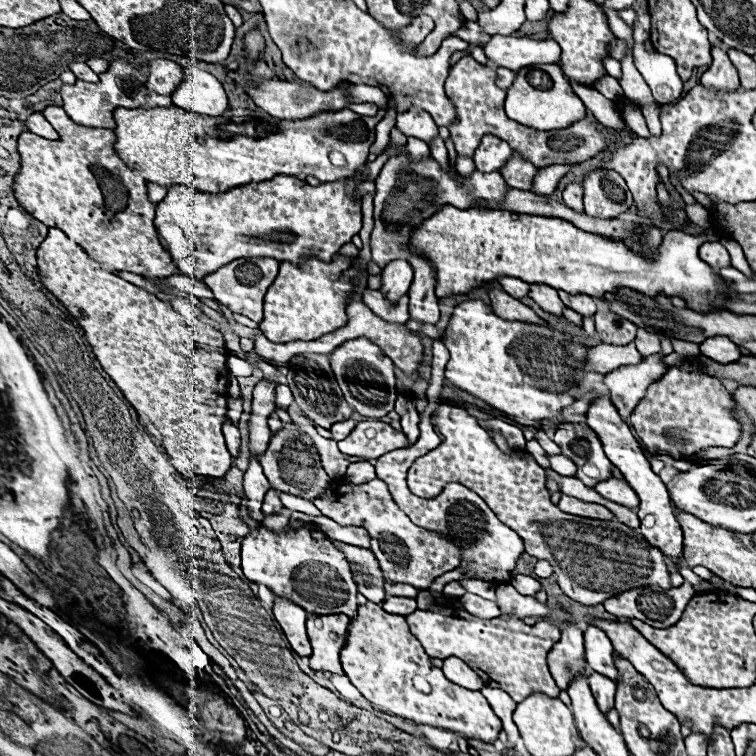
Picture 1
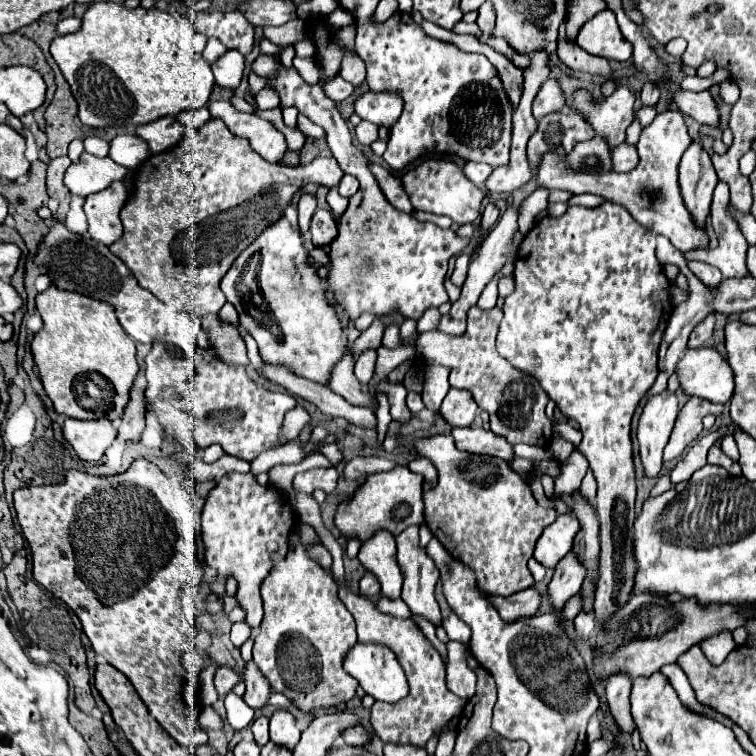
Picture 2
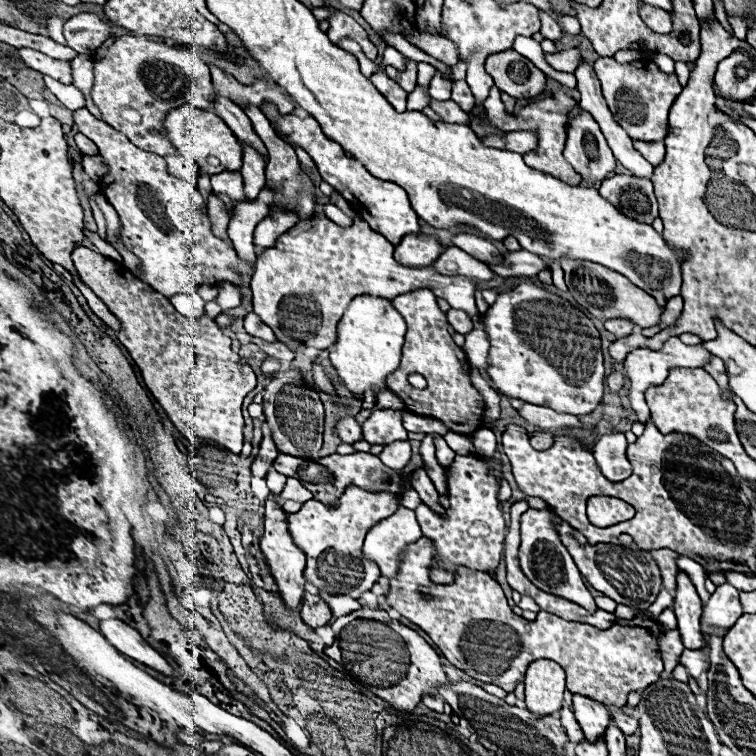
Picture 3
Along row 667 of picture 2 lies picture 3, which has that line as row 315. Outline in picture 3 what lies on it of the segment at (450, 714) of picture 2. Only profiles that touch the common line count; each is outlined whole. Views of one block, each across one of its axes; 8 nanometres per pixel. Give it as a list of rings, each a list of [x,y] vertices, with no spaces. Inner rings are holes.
[[[414,290],[400,294],[390,300],[392,306],[402,314],[408,324],[406,342],[402,348],[402,362],[398,372],[388,376],[388,388],[402,398],[404,408],[418,416],[432,416],[440,420],[450,432],[472,434],[482,424],[484,398],[474,390],[470,382],[470,366],[462,348],[458,348],[448,332],[446,314],[438,308],[436,296],[430,290]],[[408,374],[422,374],[428,382],[424,390],[418,390],[408,384]]]

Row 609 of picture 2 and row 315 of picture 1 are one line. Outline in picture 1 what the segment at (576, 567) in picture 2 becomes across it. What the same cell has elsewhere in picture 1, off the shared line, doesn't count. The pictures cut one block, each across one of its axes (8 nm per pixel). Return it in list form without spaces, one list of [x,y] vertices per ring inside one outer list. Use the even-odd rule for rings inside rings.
[[[532,284],[530,286],[530,298],[544,310],[550,312],[554,316],[562,316],[564,312],[564,304],[558,298],[558,292],[554,288],[548,288],[546,284]]]

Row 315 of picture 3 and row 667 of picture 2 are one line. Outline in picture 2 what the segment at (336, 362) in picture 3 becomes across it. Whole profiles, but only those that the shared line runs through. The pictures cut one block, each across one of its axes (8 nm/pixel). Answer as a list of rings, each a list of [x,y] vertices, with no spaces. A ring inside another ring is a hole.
[[[358,642],[348,656],[344,658],[344,670],[354,676],[358,680],[358,684],[366,690],[366,694],[370,694],[374,700],[380,702],[398,702],[402,698],[408,696],[408,682],[406,676],[396,660],[396,656],[392,654],[392,650],[380,646],[380,644],[362,644]]]

